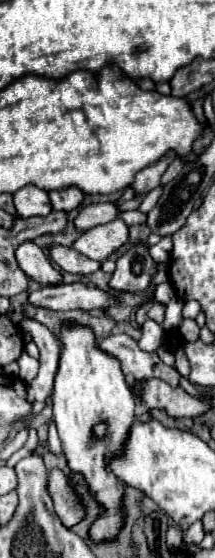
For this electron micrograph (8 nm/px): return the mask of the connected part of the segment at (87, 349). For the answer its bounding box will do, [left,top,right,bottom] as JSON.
[53,322,135,542]

